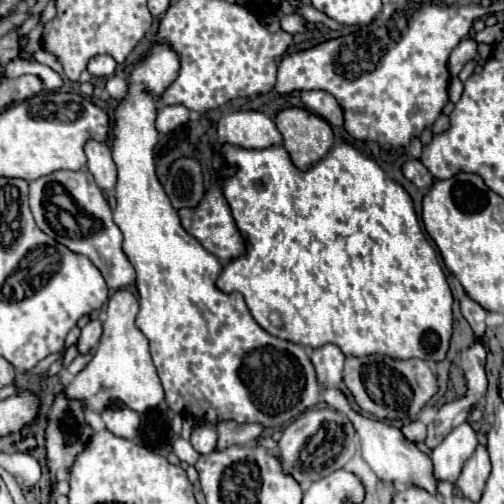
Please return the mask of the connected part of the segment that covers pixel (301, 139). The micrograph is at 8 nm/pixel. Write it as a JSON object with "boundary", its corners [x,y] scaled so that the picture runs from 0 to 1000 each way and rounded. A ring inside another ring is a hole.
{"boundary":[[[565,214],[550,226],[546,246],[562,270],[565,298],[597,337],[637,317],[663,282],[653,244],[609,214]]]}

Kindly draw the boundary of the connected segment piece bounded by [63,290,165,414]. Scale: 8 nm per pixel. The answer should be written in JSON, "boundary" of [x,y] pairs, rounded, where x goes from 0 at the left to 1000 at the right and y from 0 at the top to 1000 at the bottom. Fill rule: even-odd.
{"boundary":[[[232,575],[216,591],[204,635],[204,667],[188,690],[188,706],[137,762],[125,766],[125,786],[133,794],[157,794],[165,813],[185,813],[192,821],[204,821],[208,810],[224,810],[228,802],[244,802],[248,810],[284,821],[327,794],[323,766],[296,702],[296,675],[268,647],[272,623],[276,595],[264,579]]]}

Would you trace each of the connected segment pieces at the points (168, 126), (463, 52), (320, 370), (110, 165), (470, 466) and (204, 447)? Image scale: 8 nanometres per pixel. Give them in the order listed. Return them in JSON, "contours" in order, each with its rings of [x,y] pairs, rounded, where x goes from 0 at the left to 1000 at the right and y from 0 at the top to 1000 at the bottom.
{"contours":[[[[343,206],[343,210],[319,210],[315,214],[308,250],[319,266],[335,266],[371,242],[375,242],[375,214],[359,210],[359,206]]],[[[938,75],[915,79],[915,83],[899,95],[899,103],[895,103],[895,111],[891,111],[891,143],[895,143],[895,155],[907,155],[907,147],[915,143],[915,135],[919,135],[931,119],[938,119],[942,107],[946,107],[946,87],[938,83]]],[[[645,683],[617,698],[617,718],[625,726],[629,750],[641,766],[673,766],[681,754],[685,702],[665,683]]],[[[173,278],[169,282],[169,306],[173,306],[173,333],[188,349],[188,361],[200,377],[224,377],[232,361],[232,333],[220,313],[220,298],[212,282]]],[[[946,885],[942,901],[923,917],[911,952],[907,952],[907,968],[919,976],[923,988],[931,988],[935,996],[950,996],[958,984],[958,968],[970,944],[970,901],[966,901],[966,885]]],[[[415,841],[387,845],[387,853],[379,861],[379,881],[399,901],[423,897],[427,885],[431,885],[431,849],[427,845],[415,845]]]]}

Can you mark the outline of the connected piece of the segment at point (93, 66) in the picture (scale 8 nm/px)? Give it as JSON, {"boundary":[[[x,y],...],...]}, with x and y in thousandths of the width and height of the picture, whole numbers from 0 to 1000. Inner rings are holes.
{"boundary":[[[200,107],[200,111],[188,111],[177,119],[177,131],[173,139],[185,147],[185,151],[196,151],[196,155],[212,155],[212,151],[224,151],[228,139],[232,139],[232,123],[212,111],[212,107]]]}

